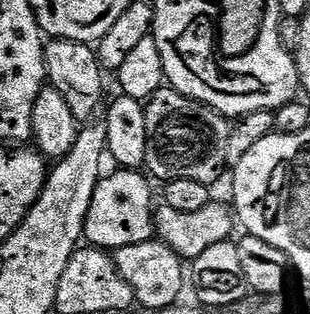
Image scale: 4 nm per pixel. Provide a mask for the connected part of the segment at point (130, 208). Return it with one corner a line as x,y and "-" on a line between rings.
122,167
119,173
107,172
92,191
92,204
82,228
85,240
93,248
113,251
120,247
132,247
136,243
155,240
154,189
144,174
137,168

